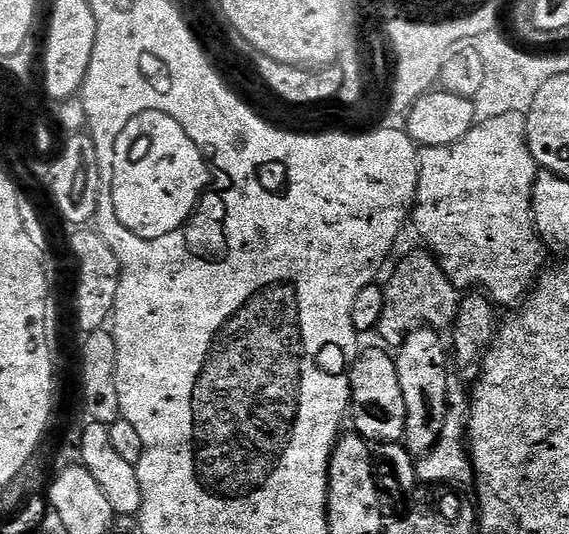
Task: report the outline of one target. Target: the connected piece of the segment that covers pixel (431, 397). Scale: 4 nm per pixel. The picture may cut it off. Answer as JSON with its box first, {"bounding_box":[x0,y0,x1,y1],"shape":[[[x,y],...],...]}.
{"bounding_box":[395,329,451,457],"shape":[[[428,329],[412,331],[395,355],[399,385],[403,385],[403,401],[407,405],[407,425],[403,443],[414,457],[428,456],[440,441],[445,414],[449,408],[447,377],[451,374],[450,356],[447,354],[446,344],[445,347],[441,344],[441,338],[438,332]]]}

